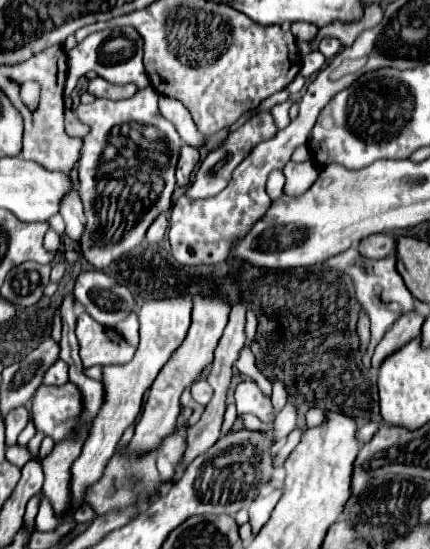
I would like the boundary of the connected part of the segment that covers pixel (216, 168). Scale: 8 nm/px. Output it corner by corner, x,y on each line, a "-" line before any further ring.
262,112
262,114
254,116
252,120
248,120
244,126
240,126
236,132
230,134
230,140
226,140
220,148
212,150
212,152
200,162
200,166
198,166
198,170
196,170
196,174
194,174
194,182
192,182
190,188
186,190
186,196
192,198
192,200
200,200
200,198
210,198
210,196
222,192
222,190
228,186
234,168
252,152
252,148
258,146
258,144
264,142
264,140
274,138
276,134
278,134
278,126
276,126
272,114

